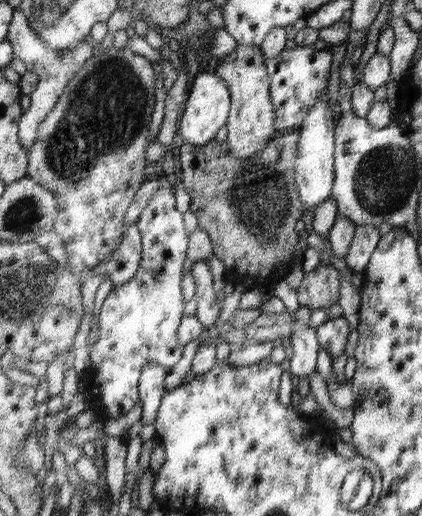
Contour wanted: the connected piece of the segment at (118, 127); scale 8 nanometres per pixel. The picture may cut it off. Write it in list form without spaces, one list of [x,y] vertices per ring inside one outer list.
[[[113,47],[110,51],[99,52],[83,63],[82,68],[75,74],[70,84],[67,85],[66,92],[59,97],[58,104],[51,109],[49,115],[39,125],[39,137],[37,137],[35,144],[31,145],[31,150],[28,154],[28,177],[34,182],[41,184],[43,188],[55,193],[59,214],[53,220],[53,231],[63,239],[68,255],[67,266],[75,270],[77,274],[84,268],[94,268],[99,262],[103,262],[105,258],[112,254],[113,249],[116,249],[118,244],[123,241],[123,233],[125,233],[125,230],[123,230],[123,217],[126,216],[127,209],[130,208],[130,204],[134,200],[135,192],[140,189],[139,186],[143,182],[143,170],[145,170],[145,164],[147,164],[145,150],[147,150],[147,144],[149,144],[151,113],[154,112],[155,108],[155,77],[157,77],[157,72],[155,72],[153,64],[145,56],[134,53],[127,48],[119,49]]]

